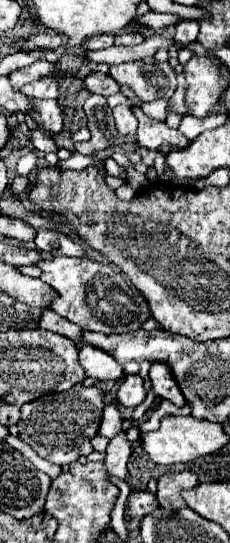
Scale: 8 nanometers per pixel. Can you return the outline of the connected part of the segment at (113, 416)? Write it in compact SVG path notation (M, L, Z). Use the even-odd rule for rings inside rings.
M107 405L105 411L103 411L103 421L101 421L101 427L99 427L99 435L107 437L107 439L113 439L121 431L123 431L123 417L121 417L119 409L113 407L113 405Z

